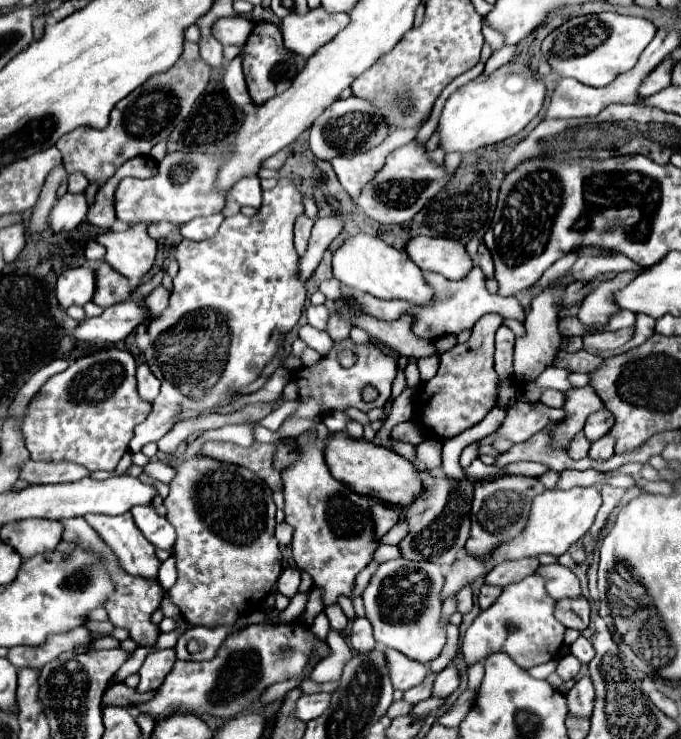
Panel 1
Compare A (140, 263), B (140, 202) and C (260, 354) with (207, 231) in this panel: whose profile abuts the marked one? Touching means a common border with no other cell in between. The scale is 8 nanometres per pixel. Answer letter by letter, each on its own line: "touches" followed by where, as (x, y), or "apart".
A: apart
B: touches (199, 216)
C: touches (206, 238)

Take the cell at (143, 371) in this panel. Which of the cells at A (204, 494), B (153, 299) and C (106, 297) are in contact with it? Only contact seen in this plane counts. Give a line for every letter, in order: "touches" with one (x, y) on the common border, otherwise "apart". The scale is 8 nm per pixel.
A: apart
B: apart
C: apart

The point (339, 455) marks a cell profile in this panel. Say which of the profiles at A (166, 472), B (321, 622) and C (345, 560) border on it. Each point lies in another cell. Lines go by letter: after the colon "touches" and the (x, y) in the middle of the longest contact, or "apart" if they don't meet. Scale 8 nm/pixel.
A: apart
B: apart
C: touches (339, 480)

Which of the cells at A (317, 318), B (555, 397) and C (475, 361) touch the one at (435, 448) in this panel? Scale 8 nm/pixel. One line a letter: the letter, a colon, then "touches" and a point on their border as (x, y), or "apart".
A: apart
B: apart
C: touches (436, 437)

